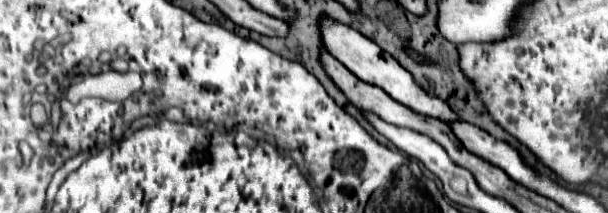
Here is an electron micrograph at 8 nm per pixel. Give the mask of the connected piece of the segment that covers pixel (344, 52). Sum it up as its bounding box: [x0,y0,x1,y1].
[321,18,459,124]

